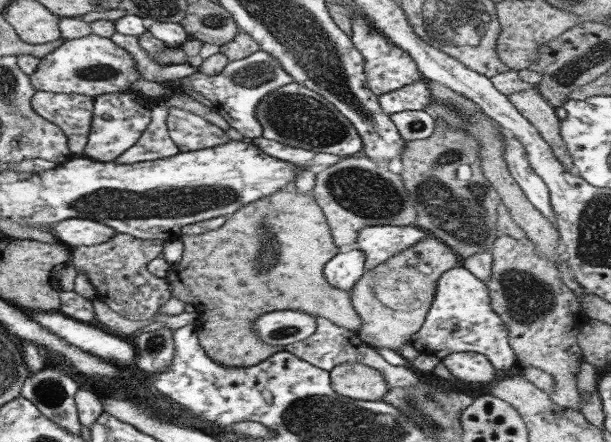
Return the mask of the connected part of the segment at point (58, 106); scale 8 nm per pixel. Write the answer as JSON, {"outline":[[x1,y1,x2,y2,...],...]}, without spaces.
{"outline":[[36,91,31,105,34,112,62,129,71,154,82,157,91,129,94,101,93,96]]}

